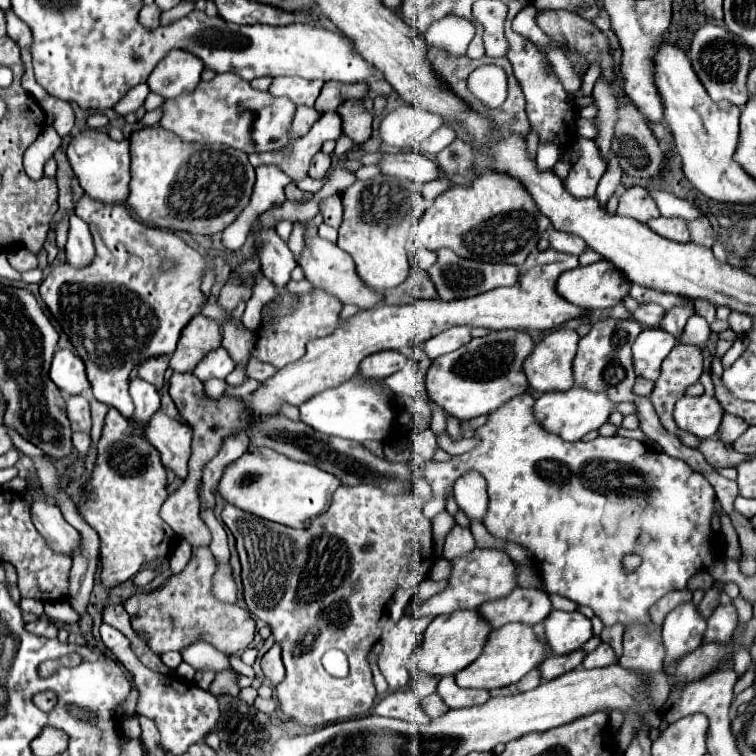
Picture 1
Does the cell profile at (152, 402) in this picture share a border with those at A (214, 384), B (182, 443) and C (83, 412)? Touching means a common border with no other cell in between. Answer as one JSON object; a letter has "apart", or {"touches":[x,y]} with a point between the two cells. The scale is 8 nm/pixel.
{"A":"apart","B":{"touches":[145,421]},"C":"apart"}

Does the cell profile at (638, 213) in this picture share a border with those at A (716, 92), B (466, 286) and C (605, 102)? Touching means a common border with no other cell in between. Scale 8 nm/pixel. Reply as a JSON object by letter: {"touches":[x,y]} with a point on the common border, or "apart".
{"A":"apart","B":"apart","C":"apart"}

